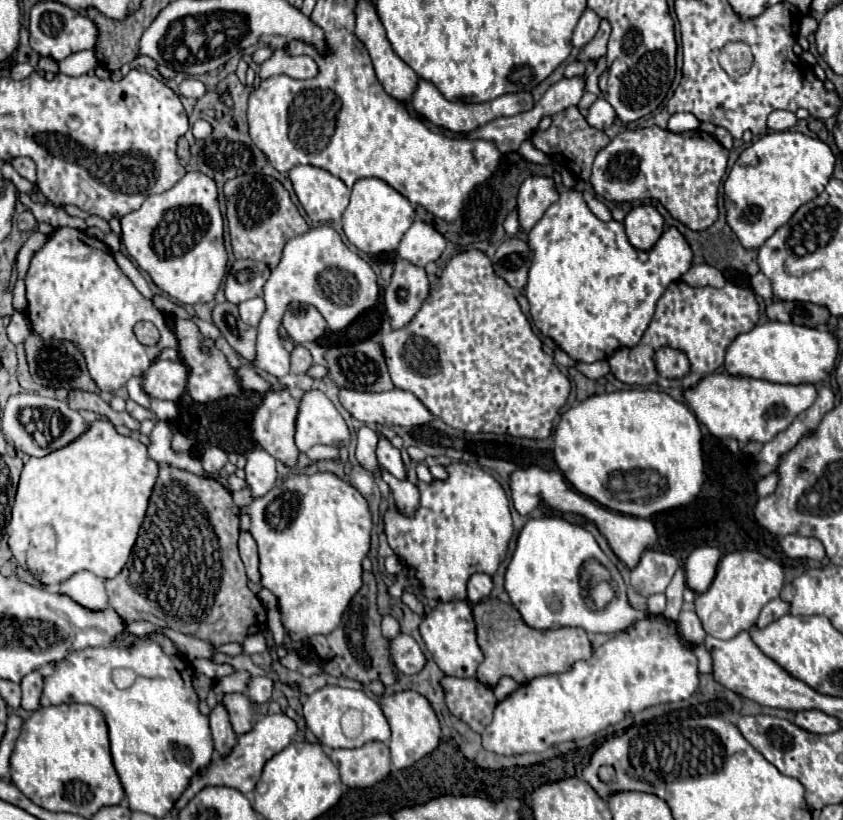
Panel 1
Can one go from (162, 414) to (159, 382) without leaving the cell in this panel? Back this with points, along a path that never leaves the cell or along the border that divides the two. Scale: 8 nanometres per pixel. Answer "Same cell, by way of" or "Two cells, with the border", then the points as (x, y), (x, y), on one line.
Two cells, with the border (150, 397), (177, 402)

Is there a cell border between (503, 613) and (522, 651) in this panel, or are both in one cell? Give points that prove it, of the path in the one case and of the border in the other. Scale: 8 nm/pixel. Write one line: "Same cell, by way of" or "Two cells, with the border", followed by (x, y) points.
Same cell, by way of (518, 630)

